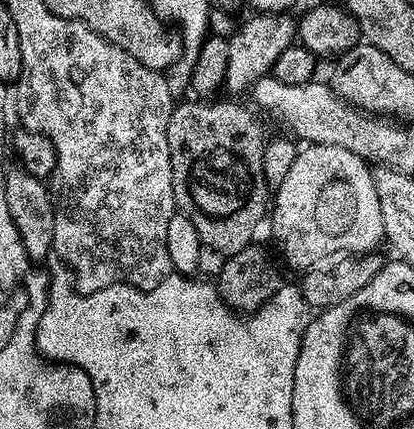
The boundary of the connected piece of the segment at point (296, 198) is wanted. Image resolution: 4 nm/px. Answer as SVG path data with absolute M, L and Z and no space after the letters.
M310 143L298 150L295 165L272 196L271 219L272 215L280 258L298 269L315 265L328 255L376 252L385 239L370 164L351 149L339 149L339 145Z

